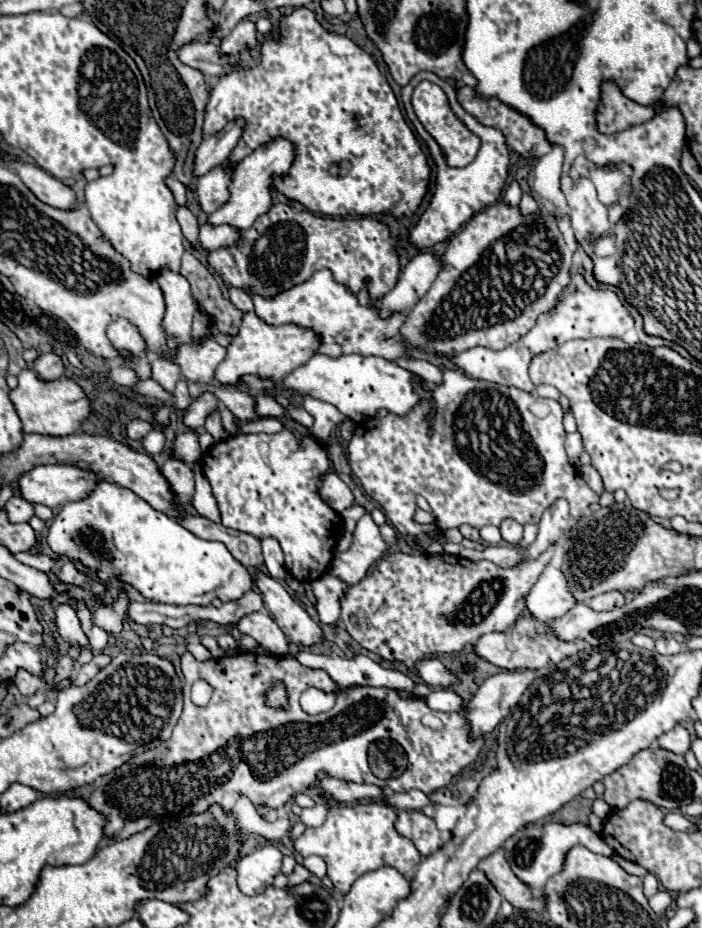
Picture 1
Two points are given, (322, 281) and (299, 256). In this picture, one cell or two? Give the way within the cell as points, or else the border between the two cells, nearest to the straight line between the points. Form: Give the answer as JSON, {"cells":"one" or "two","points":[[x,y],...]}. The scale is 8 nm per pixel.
{"cells":"two","points":[[279,293],[283,293],[310,280],[311,276],[315,272],[319,272],[319,270],[329,269],[336,283],[346,286],[356,295]]}

